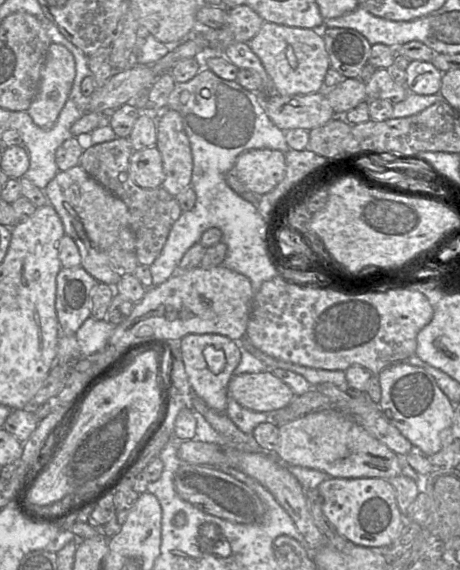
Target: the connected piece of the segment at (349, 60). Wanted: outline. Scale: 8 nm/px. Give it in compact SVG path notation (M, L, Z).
M322 28L330 67L345 78L357 78L368 64L371 44L359 32L348 28Z

